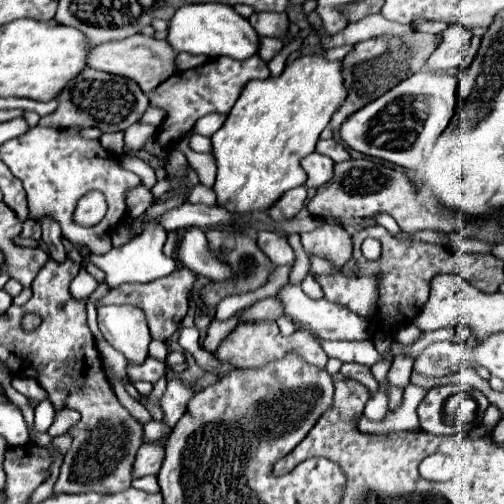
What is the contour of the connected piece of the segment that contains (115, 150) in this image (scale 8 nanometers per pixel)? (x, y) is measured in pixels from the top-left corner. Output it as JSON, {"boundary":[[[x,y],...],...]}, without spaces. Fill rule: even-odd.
{"boundary":[[[124,132],[105,133],[100,138],[103,148],[112,152],[112,154],[120,156],[124,150]]]}

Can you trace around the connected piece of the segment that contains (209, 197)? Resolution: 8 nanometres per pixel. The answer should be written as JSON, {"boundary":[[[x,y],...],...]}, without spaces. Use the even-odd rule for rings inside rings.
{"boundary":[[[198,184],[196,188],[190,190],[188,202],[192,202],[192,204],[206,204],[206,206],[216,206],[218,204],[216,194],[210,188],[204,188],[202,184]]]}

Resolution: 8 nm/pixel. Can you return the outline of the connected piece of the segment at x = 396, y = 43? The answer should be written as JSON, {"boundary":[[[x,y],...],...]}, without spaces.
{"boundary":[[[410,32],[402,38],[372,38],[358,42],[356,48],[344,58],[344,84],[348,88],[348,98],[342,104],[342,108],[332,116],[330,128],[338,134],[340,126],[360,108],[376,100],[378,96],[386,94],[390,88],[400,84],[400,80],[406,80],[408,76],[422,70],[428,56],[436,48],[436,38],[432,34],[422,32]]]}

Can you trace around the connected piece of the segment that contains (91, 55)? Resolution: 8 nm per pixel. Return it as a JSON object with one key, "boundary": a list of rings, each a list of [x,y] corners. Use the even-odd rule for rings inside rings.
{"boundary":[[[134,34],[124,40],[110,40],[110,42],[98,44],[96,48],[92,48],[88,52],[86,64],[90,68],[102,70],[102,72],[120,74],[124,78],[130,78],[144,92],[152,92],[158,84],[162,84],[166,78],[170,78],[174,74],[174,58],[176,58],[176,52],[172,52],[172,48],[168,48],[168,44],[164,40],[156,40],[156,38],[144,36],[144,34]]]}

